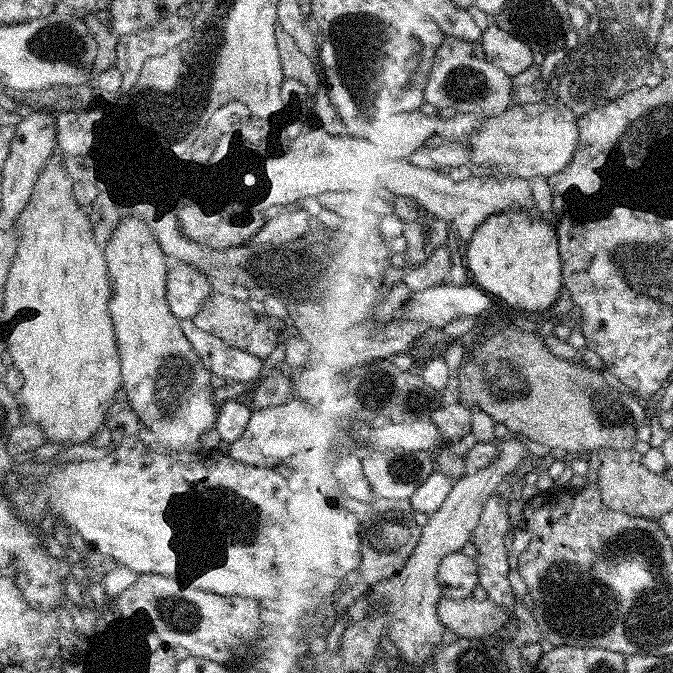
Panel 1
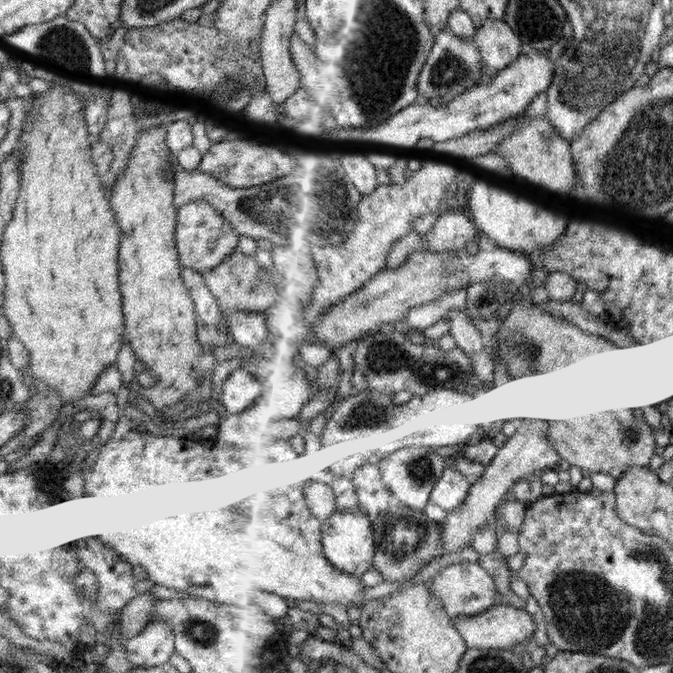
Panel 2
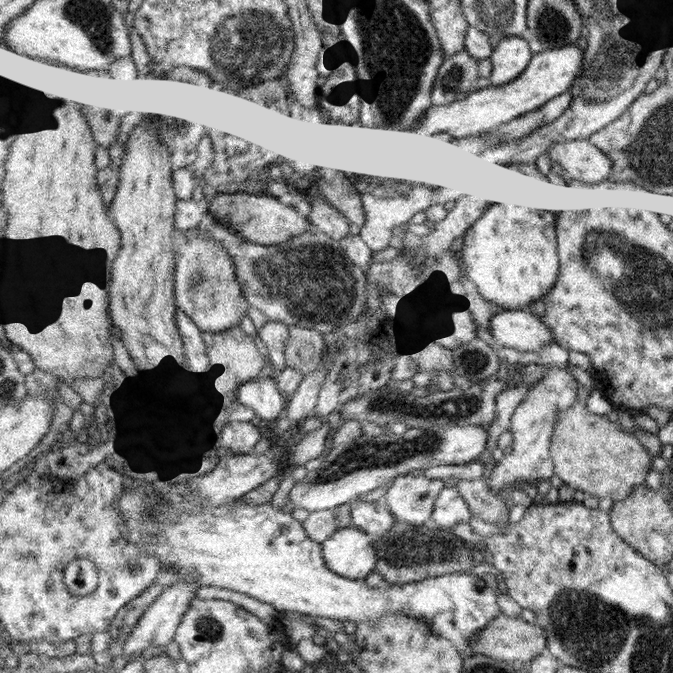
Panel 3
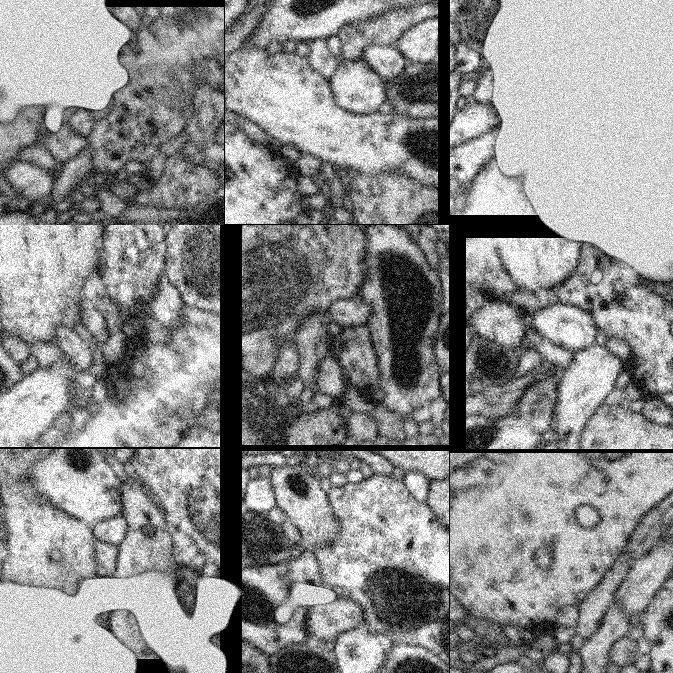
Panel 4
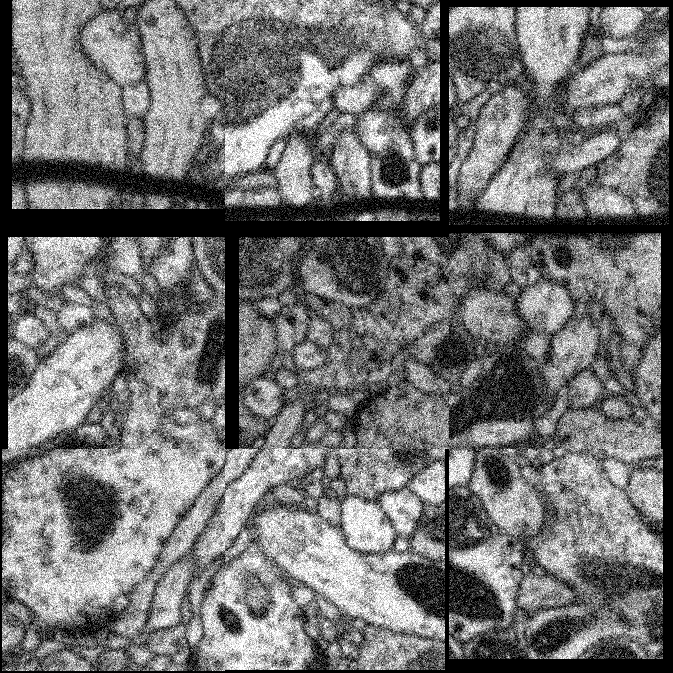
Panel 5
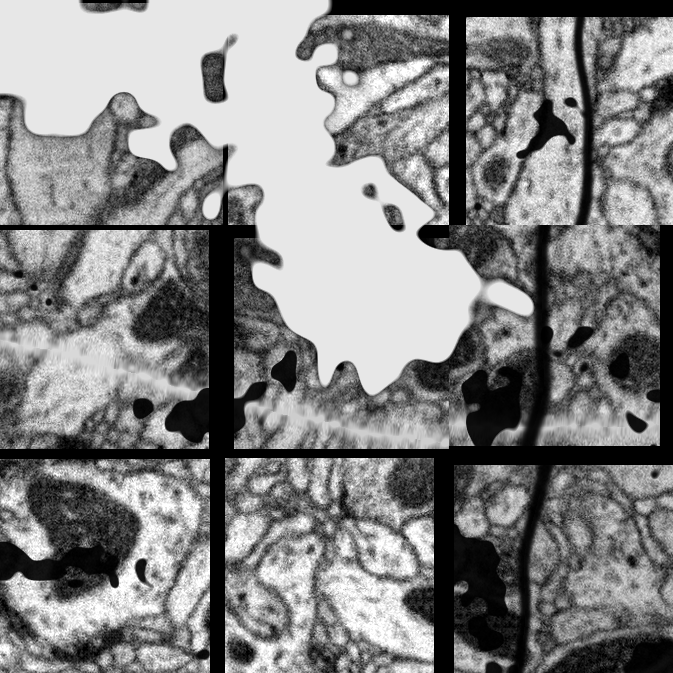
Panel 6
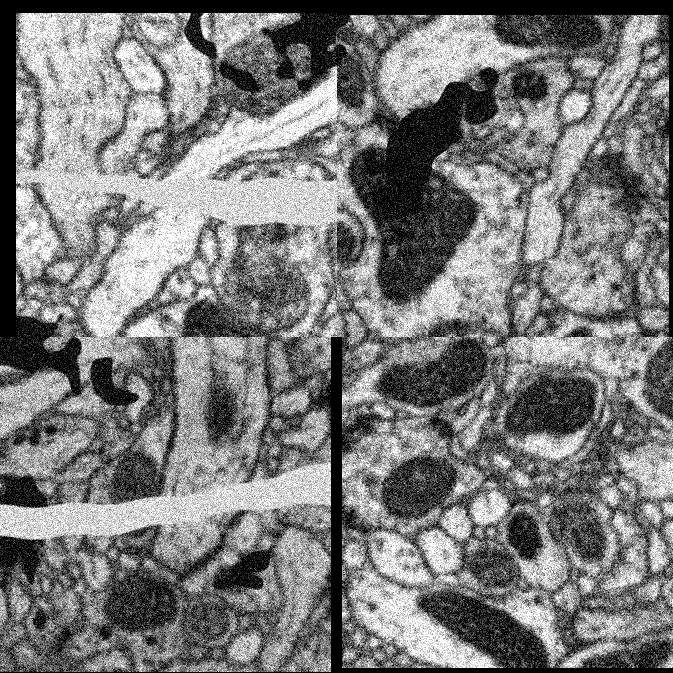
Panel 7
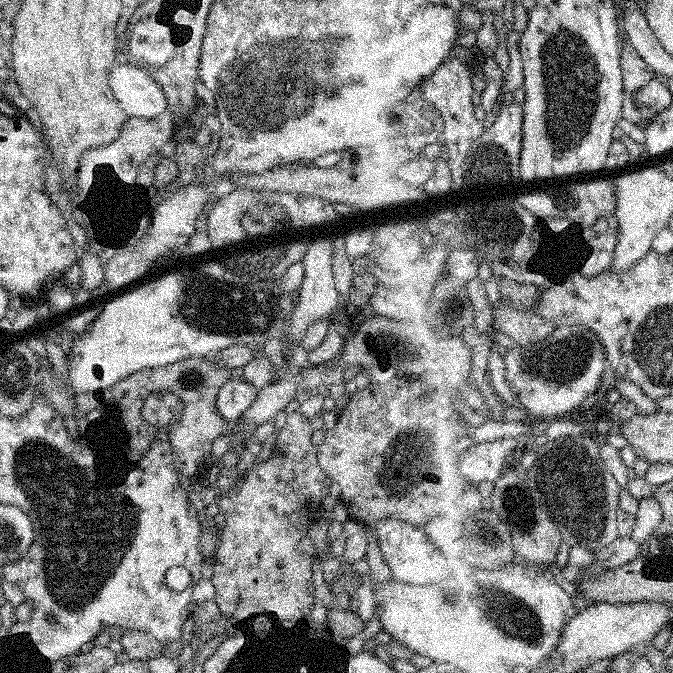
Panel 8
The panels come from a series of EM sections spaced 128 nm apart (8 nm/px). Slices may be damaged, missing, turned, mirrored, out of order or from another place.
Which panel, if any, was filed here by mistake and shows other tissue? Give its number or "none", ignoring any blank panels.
none

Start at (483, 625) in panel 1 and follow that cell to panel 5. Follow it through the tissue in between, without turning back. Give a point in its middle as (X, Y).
(537, 592)

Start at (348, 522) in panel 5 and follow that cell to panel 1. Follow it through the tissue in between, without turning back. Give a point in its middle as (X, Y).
(334, 542)

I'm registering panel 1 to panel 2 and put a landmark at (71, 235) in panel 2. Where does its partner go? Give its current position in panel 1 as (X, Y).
(69, 255)

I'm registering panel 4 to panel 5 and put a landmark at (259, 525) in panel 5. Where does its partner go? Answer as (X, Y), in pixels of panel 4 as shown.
(258, 86)

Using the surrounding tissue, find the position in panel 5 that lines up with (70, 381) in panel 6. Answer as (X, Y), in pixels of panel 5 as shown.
(81, 372)

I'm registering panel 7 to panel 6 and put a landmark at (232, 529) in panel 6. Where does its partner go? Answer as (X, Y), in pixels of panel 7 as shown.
(561, 214)

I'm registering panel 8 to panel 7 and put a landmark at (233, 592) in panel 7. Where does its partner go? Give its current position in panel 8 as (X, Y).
(567, 214)

